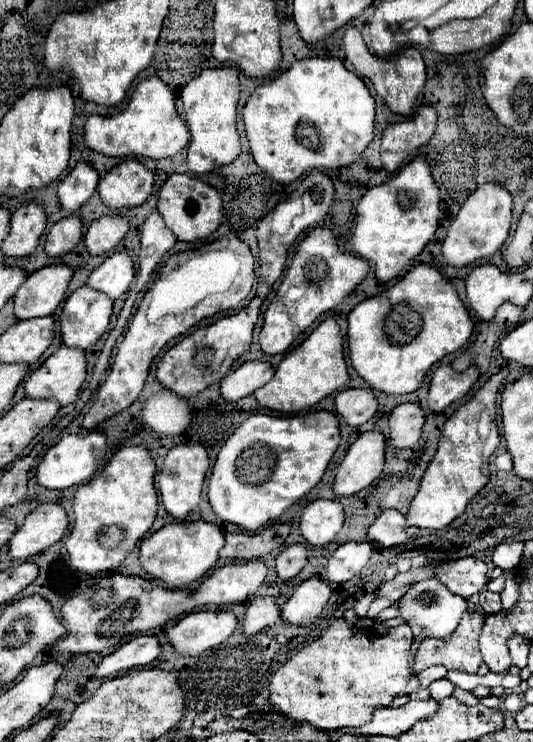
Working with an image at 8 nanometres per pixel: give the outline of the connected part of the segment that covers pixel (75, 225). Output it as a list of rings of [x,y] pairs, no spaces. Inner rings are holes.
[[[68,215],[62,221],[54,223],[46,235],[46,253],[50,257],[62,257],[72,251],[82,239],[82,219]]]

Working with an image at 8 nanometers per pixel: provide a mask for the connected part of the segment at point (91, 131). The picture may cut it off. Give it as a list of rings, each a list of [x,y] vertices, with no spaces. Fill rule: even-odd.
[[[146,77],[138,81],[130,101],[122,111],[114,115],[92,113],[86,121],[84,137],[90,149],[110,157],[152,157],[152,159],[174,157],[190,141],[188,127],[174,105],[174,93],[170,91],[168,83],[164,83],[160,77]]]

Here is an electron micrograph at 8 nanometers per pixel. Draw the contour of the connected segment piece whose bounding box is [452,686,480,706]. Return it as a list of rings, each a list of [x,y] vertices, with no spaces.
[[[457,686],[454,687],[452,694],[456,699],[465,705],[472,706],[480,703],[480,699],[475,697],[471,692],[463,690]]]

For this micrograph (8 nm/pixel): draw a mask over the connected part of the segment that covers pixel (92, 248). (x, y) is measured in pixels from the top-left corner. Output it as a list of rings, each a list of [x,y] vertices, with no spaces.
[[[104,215],[90,223],[84,243],[92,255],[114,251],[114,247],[124,239],[128,233],[128,217],[124,215]]]

